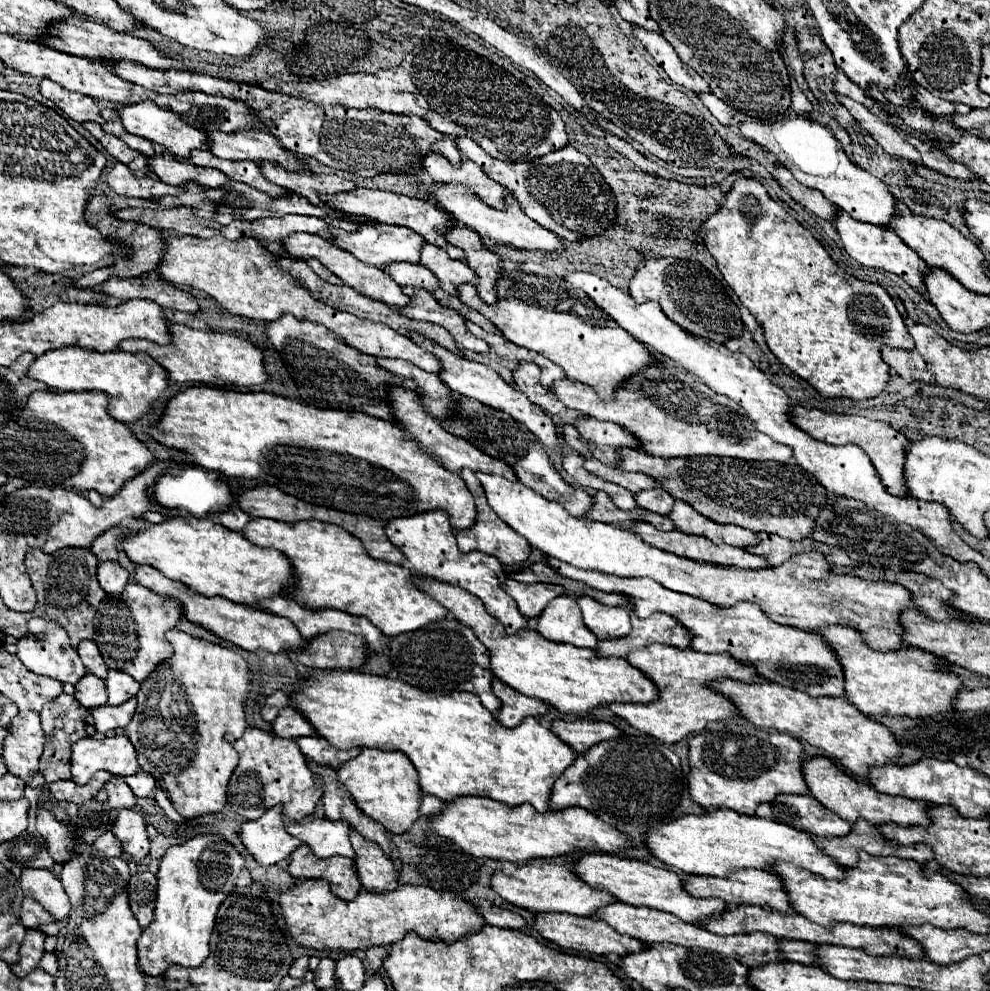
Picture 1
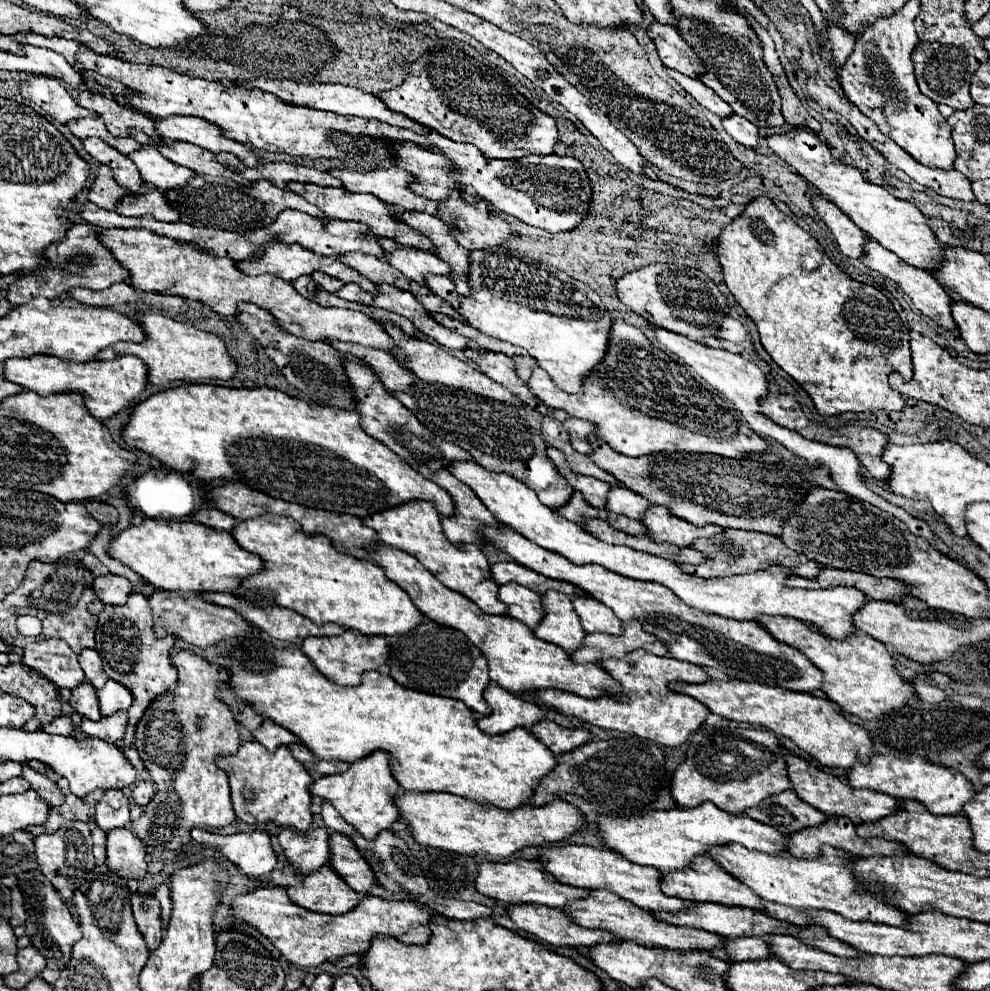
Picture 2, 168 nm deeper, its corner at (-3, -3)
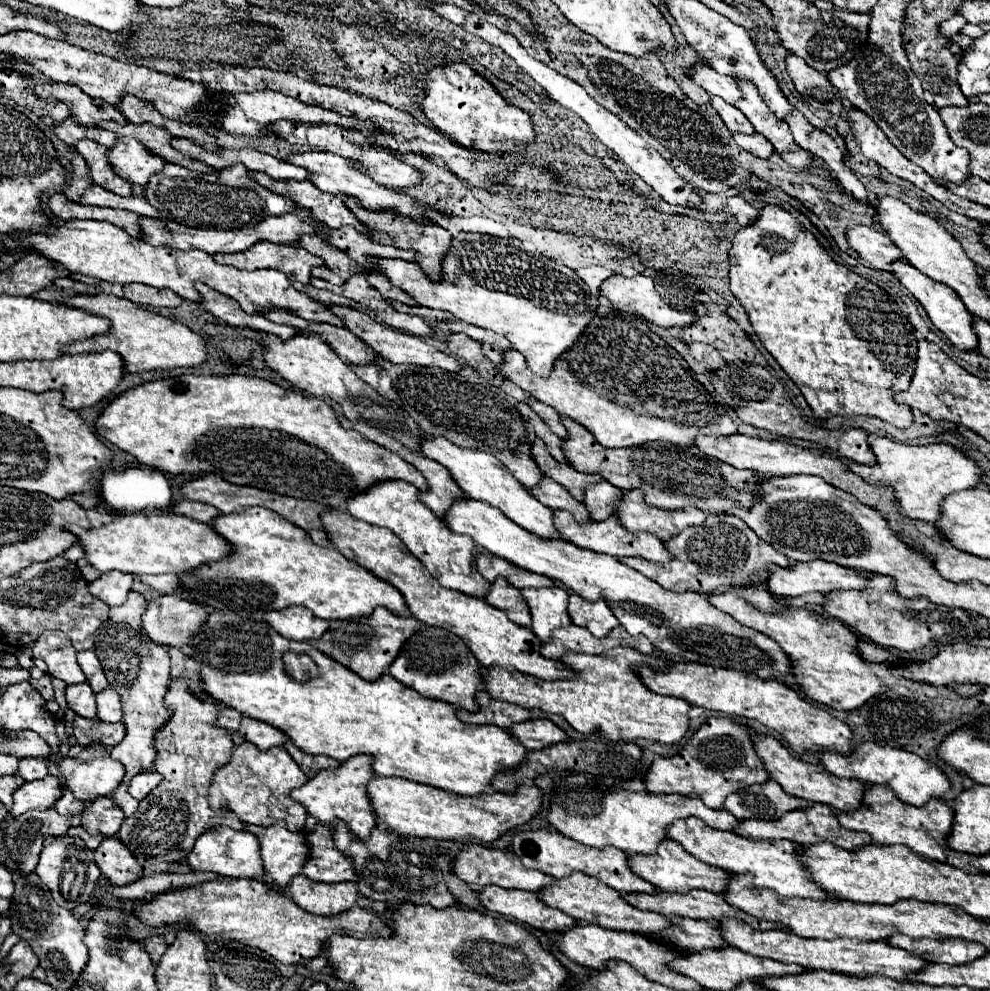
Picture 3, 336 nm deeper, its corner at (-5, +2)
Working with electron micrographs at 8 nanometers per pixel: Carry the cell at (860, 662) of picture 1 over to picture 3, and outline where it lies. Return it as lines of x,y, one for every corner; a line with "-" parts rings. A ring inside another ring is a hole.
714,593
708,601
720,611
732,615
740,625
772,637
790,655
796,681
810,699
838,711
854,711
868,699
886,691
886,685
872,673
872,663
858,653
860,637
842,621
796,607
780,615
762,613
752,605
746,605
742,597
734,597
734,593

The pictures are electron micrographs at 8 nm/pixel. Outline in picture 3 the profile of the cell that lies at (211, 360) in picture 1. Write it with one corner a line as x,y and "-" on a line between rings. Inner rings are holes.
74,295
66,305
84,309
94,315
106,315
112,323
112,329
106,335
90,337
88,341
80,341
66,347
66,353
102,353
106,349
122,355
128,373
144,373
144,371
168,371
174,367
198,367
208,359
208,349
204,337
194,333
180,321
172,321
158,313
152,313
128,299
110,297
110,295

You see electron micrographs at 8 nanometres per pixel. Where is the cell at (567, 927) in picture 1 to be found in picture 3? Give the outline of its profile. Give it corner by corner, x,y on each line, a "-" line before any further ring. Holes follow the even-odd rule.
490,885
480,891
480,903
490,911
512,917
546,933
558,933
576,925
576,919
548,907
536,893
530,891
508,891

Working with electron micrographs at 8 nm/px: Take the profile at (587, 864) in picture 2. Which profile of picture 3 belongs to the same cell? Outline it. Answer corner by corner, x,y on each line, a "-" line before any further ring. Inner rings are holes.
520,831
514,835
512,839
512,851
522,859
522,863
530,869
548,873
556,879
568,877
574,871
582,871
584,875
596,877
600,881
604,881
608,887
616,889
622,895
628,893
654,893
656,887
650,885
648,881
644,881
642,877
638,877
628,863
628,855
622,849
594,849
588,845
582,845
578,841
572,841
556,831

